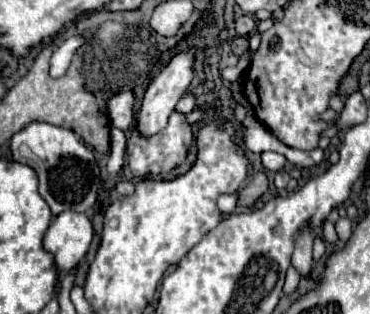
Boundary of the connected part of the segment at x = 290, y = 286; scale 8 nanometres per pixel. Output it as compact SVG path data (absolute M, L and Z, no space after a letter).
M291 266L287 270L287 280L285 280L285 286L283 286L283 294L291 296L297 290L297 284L299 284L299 274L295 274L295 268Z

